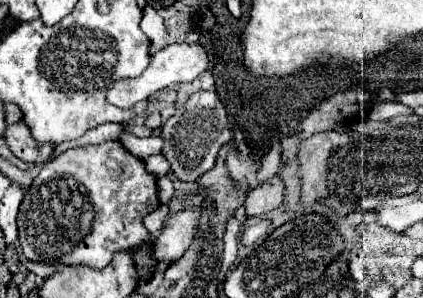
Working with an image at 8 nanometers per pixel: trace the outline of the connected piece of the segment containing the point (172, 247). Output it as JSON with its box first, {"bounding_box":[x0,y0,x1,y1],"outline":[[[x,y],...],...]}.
{"bounding_box":[152,208,196,264],"outline":[[[184,208],[176,214],[172,214],[164,228],[160,230],[158,238],[154,240],[152,254],[154,260],[172,264],[182,258],[188,244],[192,242],[192,236],[196,234],[196,208]]]}

